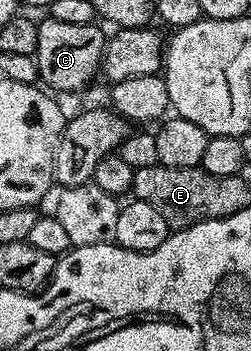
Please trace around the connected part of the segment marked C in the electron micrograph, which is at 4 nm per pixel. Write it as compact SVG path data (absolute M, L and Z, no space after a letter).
M52 18L38 21L39 33L34 57L39 63L39 80L52 93L79 92L95 75L97 77L100 75L105 35L103 36L102 30L97 25L95 22L73 25Z

